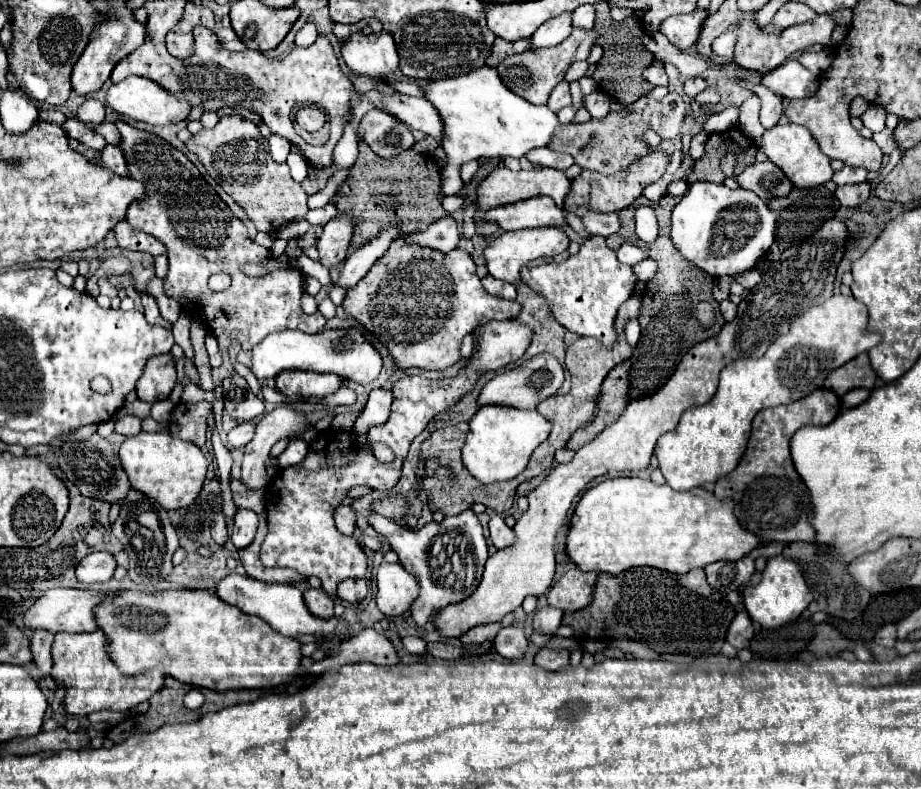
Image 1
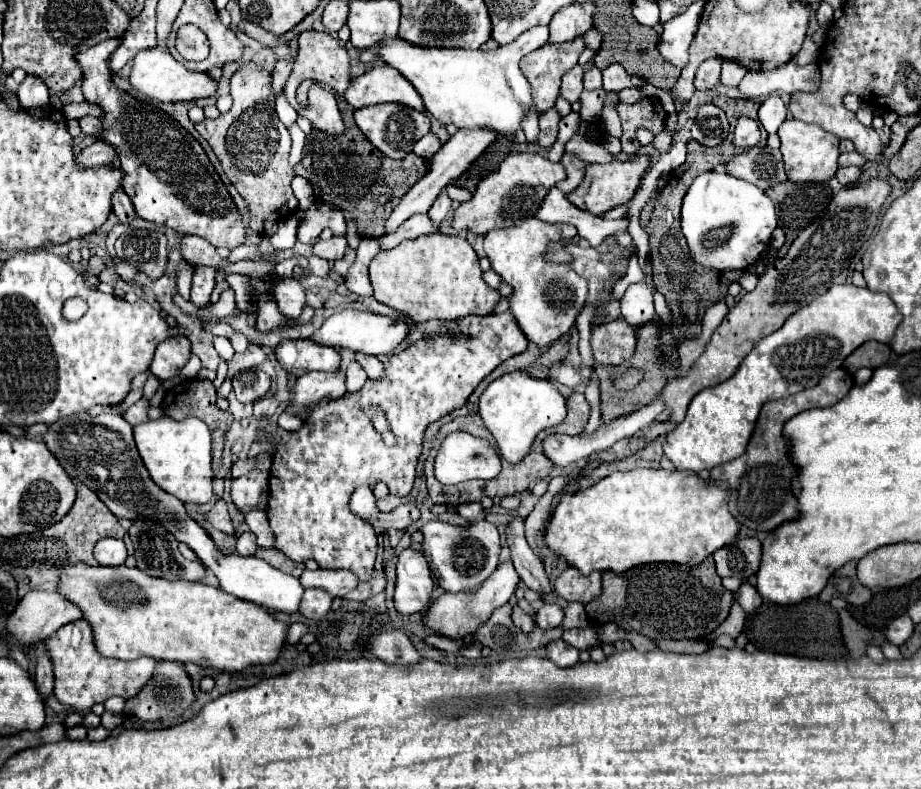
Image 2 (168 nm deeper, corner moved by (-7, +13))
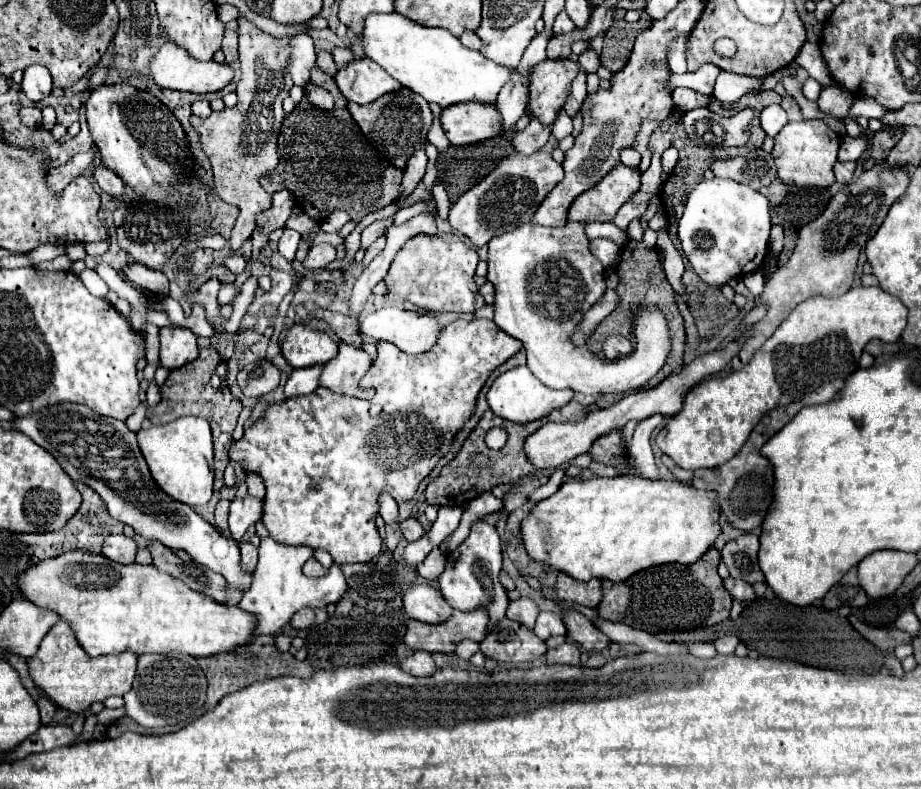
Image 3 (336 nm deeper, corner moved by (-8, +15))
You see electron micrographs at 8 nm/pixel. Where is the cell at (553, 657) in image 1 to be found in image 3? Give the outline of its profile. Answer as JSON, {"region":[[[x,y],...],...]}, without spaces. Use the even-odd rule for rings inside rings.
{"region":[[[564,642],[562,646],[546,652],[548,664],[580,664],[580,650],[574,642]]]}

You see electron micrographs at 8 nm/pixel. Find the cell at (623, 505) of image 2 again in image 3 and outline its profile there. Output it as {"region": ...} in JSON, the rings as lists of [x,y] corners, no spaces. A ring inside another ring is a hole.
{"region":[[[630,474],[592,480],[572,478],[564,482],[556,494],[538,502],[522,522],[522,542],[528,554],[582,582],[590,578],[622,582],[648,566],[668,562],[692,564],[714,546],[720,534],[720,502],[716,492],[704,492],[680,480],[648,480]]]}

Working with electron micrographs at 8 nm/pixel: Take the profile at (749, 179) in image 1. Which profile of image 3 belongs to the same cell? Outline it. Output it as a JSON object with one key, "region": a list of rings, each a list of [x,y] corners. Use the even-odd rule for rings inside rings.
{"region":[[[754,148],[746,156],[716,160],[710,168],[714,176],[748,184],[754,190],[768,186],[778,176],[772,154],[762,148]]]}

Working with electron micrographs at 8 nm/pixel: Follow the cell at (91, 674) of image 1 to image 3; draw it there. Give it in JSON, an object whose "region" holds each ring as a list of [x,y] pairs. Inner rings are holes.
{"region":[[[60,620],[44,636],[38,652],[28,660],[30,676],[38,688],[42,688],[60,708],[70,712],[84,712],[92,702],[102,702],[108,696],[124,696],[130,692],[136,676],[138,656],[132,652],[121,652],[92,657],[78,644],[72,626]]]}

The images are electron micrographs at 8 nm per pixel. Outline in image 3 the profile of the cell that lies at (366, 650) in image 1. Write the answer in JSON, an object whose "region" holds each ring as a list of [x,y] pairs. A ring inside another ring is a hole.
{"region":[[[414,652],[400,662],[400,668],[412,676],[430,676],[436,672],[436,664],[428,652]]]}

